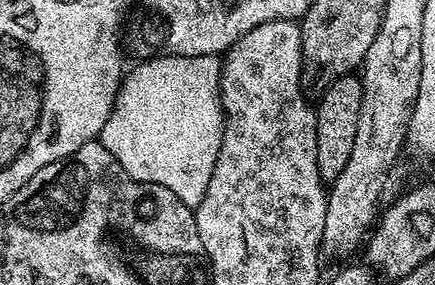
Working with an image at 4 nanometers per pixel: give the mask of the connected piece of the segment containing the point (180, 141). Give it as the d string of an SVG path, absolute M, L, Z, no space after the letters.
M150 57L153 57L150 61L124 74L99 140L101 146L115 155L127 175L136 181L167 187L167 191L175 191L185 205L196 207L207 191L207 183L211 183L211 171L215 171L215 159L225 130L225 109L221 105L221 61L217 57Z

